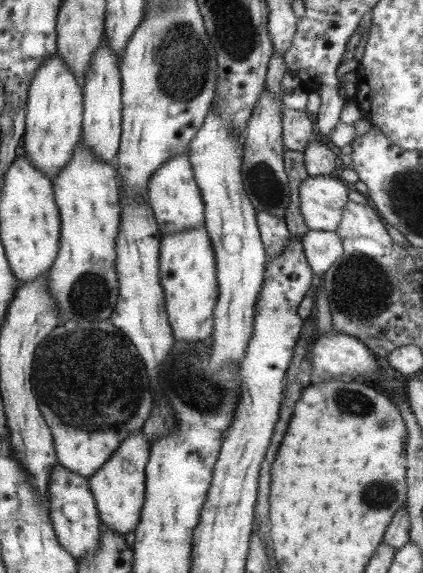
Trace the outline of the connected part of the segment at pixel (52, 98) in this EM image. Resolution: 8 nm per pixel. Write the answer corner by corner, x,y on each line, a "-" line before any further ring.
57,53
51,55
47,61
43,61
35,73
34,79
29,87
29,98
26,104
26,124
23,135
21,151
28,156
30,163
40,170
47,178
53,178
65,168
66,164
73,158
75,147
82,140
83,124
83,91
82,86
77,82
75,75
69,70
69,67
61,61

